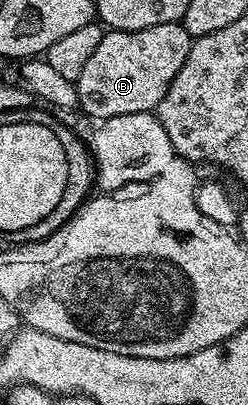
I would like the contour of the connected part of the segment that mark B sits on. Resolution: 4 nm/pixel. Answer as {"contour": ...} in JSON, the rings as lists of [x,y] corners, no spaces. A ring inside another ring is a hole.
{"contour":[[[182,21],[153,24],[153,28],[140,30],[108,29],[104,33],[101,44],[97,44],[93,56],[89,56],[81,76],[74,83],[75,91],[79,94],[78,109],[84,110],[89,117],[95,118],[94,120],[154,111],[169,92],[169,84],[173,84],[173,76],[181,72],[181,64],[185,64],[185,56],[189,56],[192,41],[193,35],[184,28]]]}

